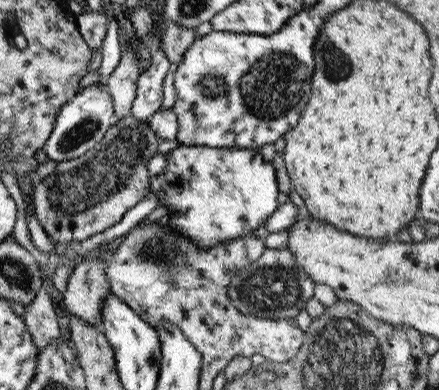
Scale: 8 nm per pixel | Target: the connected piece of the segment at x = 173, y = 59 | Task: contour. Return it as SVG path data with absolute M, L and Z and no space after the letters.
M165 22L158 36L160 41L158 48L169 64L179 65L184 53L194 42L195 36L193 28L181 28L181 26L175 26L173 22Z

